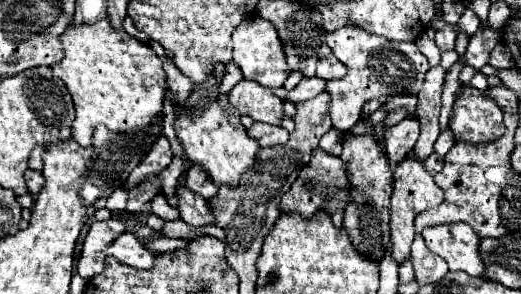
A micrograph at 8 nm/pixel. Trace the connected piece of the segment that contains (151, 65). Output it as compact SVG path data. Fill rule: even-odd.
M107 18L95 24L71 24L61 42L65 56L53 66L53 74L65 82L73 96L77 118L71 132L77 144L91 146L97 124L105 124L115 134L131 136L149 136L153 124L161 126L167 74L147 44L131 38L125 30L113 30Z

